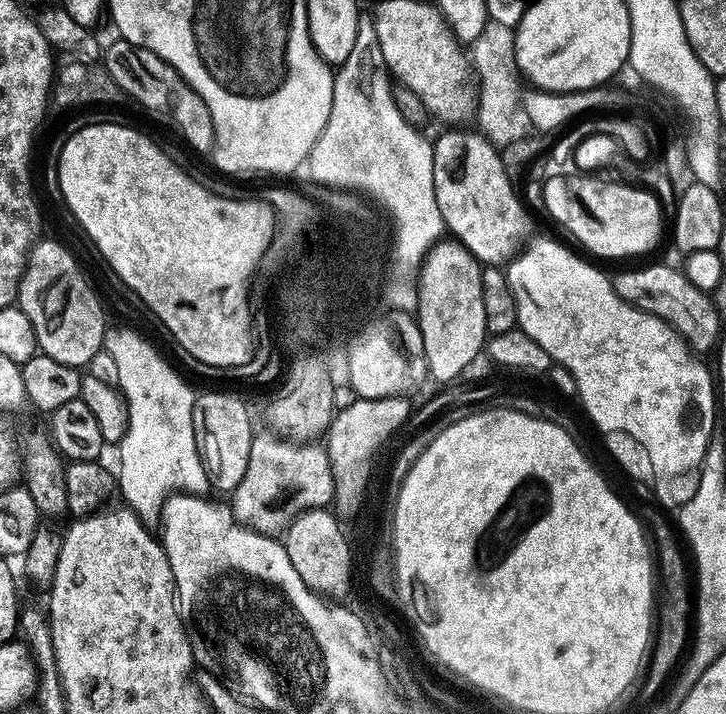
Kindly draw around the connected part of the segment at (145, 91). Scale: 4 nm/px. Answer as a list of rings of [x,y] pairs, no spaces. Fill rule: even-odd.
[[[117,39],[116,44],[107,45],[102,56],[103,67],[113,76],[114,82],[123,90],[125,97],[137,100],[144,108],[169,116],[180,127],[184,140],[196,152],[211,153],[215,143],[214,122],[206,102],[179,74],[158,54],[145,48],[133,48],[125,40]]]

